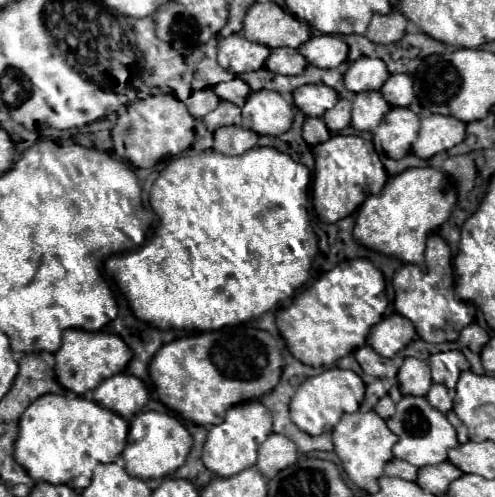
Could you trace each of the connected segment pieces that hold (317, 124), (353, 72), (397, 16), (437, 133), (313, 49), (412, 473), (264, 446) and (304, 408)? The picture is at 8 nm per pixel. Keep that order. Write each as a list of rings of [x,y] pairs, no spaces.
[[[308,117],[304,127],[302,127],[302,137],[308,145],[318,145],[318,143],[324,143],[330,139],[330,131],[328,127],[324,125],[322,119],[312,119]]]
[[[360,57],[354,63],[350,63],[346,75],[344,75],[344,85],[352,93],[360,91],[378,91],[386,79],[388,79],[388,69],[382,59],[370,59],[370,57]]]
[[[390,11],[386,15],[374,15],[372,23],[368,25],[366,39],[370,39],[372,43],[382,43],[382,45],[396,43],[406,33],[406,23],[408,19],[400,11]]]
[[[428,115],[422,119],[422,127],[412,153],[420,159],[430,159],[440,151],[448,151],[460,141],[464,141],[466,125],[456,117],[446,115]]]
[[[316,35],[310,37],[308,43],[302,43],[298,47],[300,55],[306,57],[306,61],[320,69],[332,69],[338,67],[348,57],[348,45],[342,37],[336,35]]]
[[[390,459],[386,463],[386,469],[384,473],[388,477],[400,477],[400,479],[406,479],[406,481],[416,481],[416,475],[418,475],[418,469],[414,465],[410,465],[408,461],[402,461],[402,459]]]
[[[272,433],[272,435],[268,435],[268,439],[264,443],[260,443],[256,467],[266,479],[272,479],[282,469],[296,463],[296,459],[298,459],[296,445],[288,437]]]
[[[338,367],[326,369],[320,375],[306,379],[290,401],[290,419],[308,435],[330,433],[344,413],[354,413],[364,399],[364,381],[354,371]]]

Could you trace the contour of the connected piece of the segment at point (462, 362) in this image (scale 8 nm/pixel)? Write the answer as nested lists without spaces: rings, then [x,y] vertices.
[[[444,351],[430,355],[428,365],[432,371],[432,381],[446,385],[448,389],[454,389],[458,375],[468,369],[468,361],[460,351]]]

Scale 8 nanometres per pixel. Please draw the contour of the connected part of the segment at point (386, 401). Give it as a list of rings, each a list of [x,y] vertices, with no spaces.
[[[384,395],[384,397],[376,403],[374,411],[376,411],[382,419],[388,419],[388,417],[394,415],[394,401],[392,401],[388,395]]]

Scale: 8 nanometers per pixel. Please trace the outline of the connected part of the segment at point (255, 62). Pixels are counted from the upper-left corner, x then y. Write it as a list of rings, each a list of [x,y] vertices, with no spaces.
[[[238,33],[224,37],[218,43],[218,63],[232,73],[262,69],[268,55],[270,55],[268,47],[260,43],[252,43]]]

